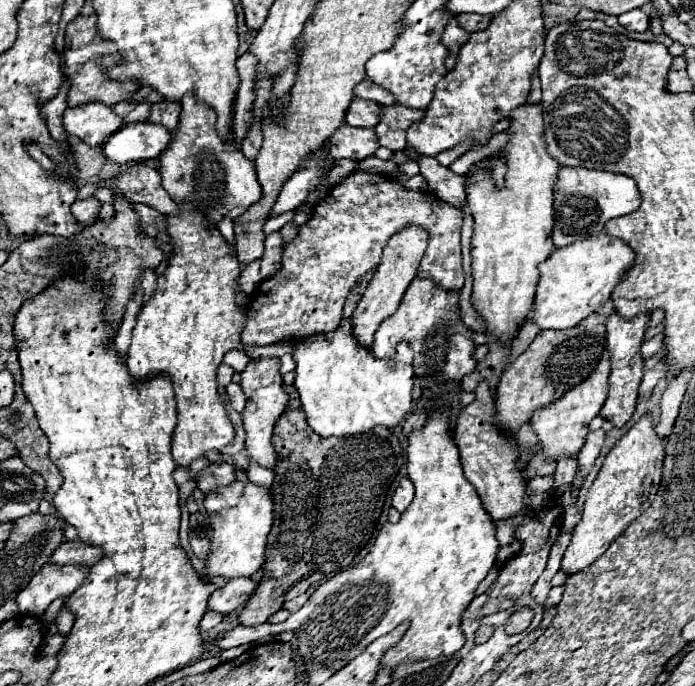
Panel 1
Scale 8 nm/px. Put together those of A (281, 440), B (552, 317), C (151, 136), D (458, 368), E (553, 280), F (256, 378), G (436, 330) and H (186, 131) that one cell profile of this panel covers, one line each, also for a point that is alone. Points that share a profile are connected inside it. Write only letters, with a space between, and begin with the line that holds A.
A
B E
C
D G
F
H

